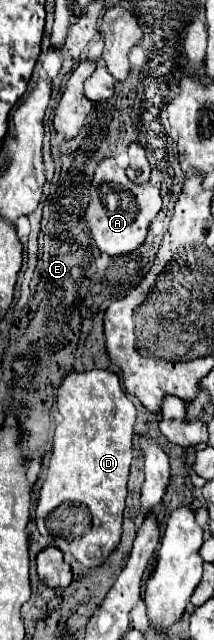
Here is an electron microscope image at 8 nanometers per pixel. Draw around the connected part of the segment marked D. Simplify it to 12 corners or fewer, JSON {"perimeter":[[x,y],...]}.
{"perimeter":[[73,372],[37,530],[83,566],[121,538],[135,406]]}

